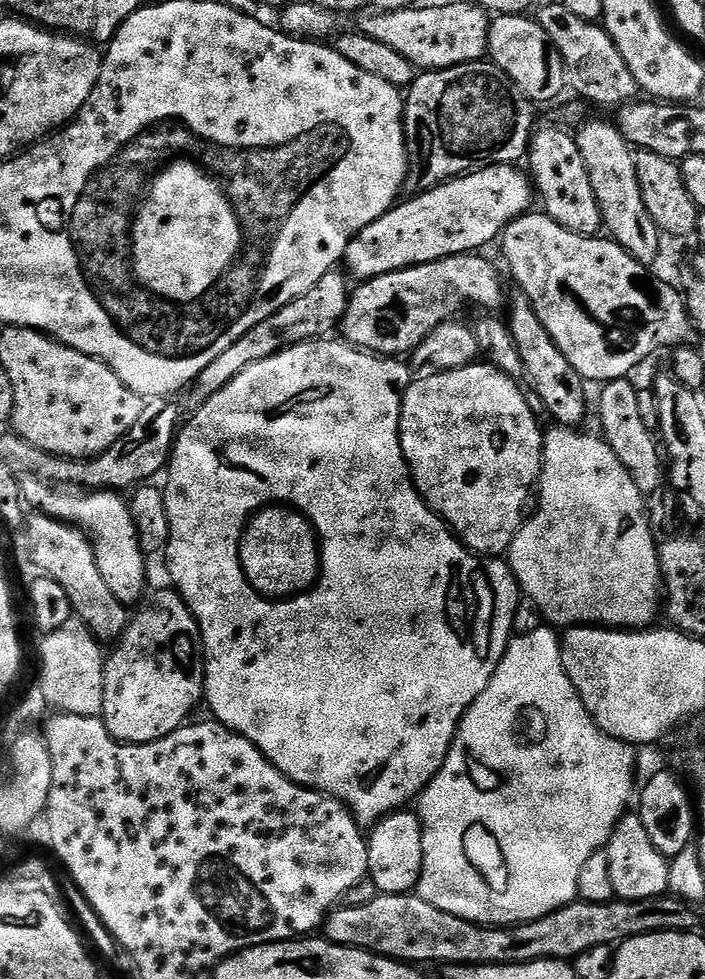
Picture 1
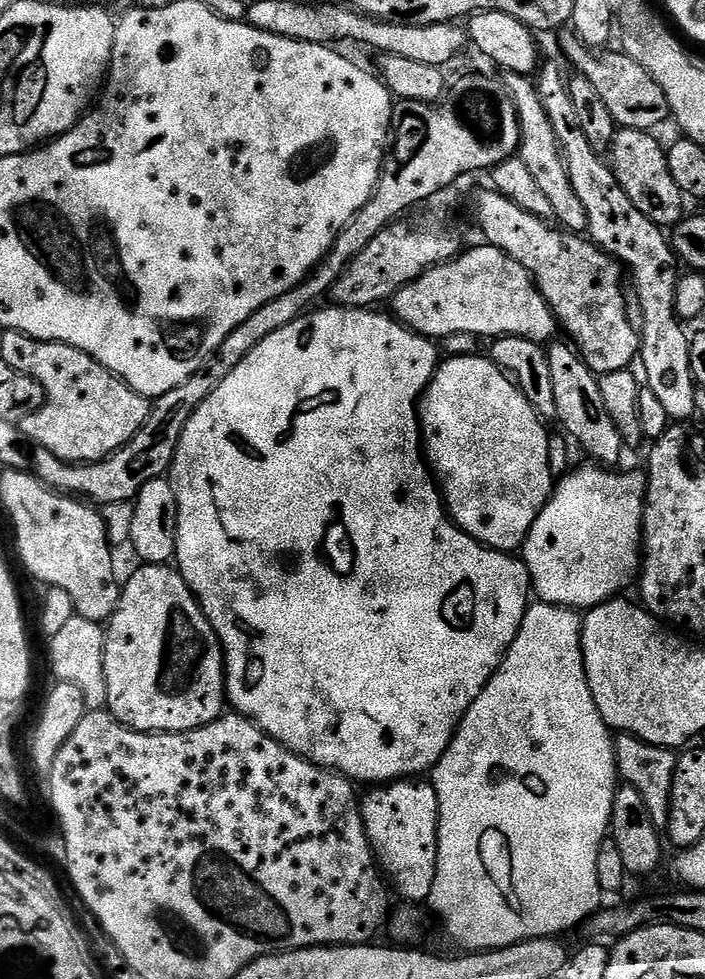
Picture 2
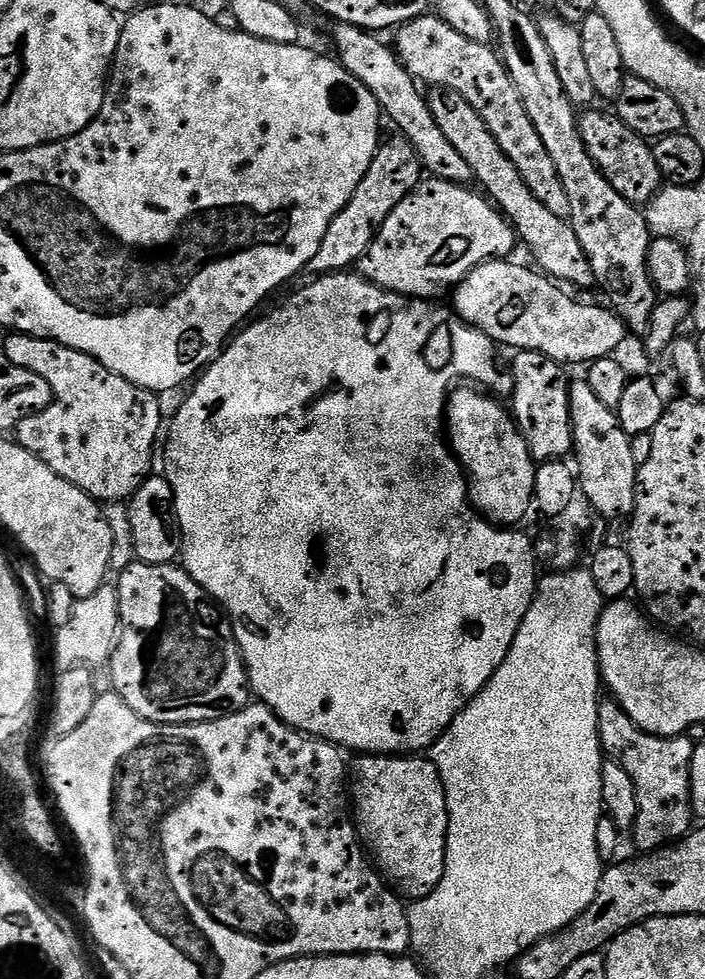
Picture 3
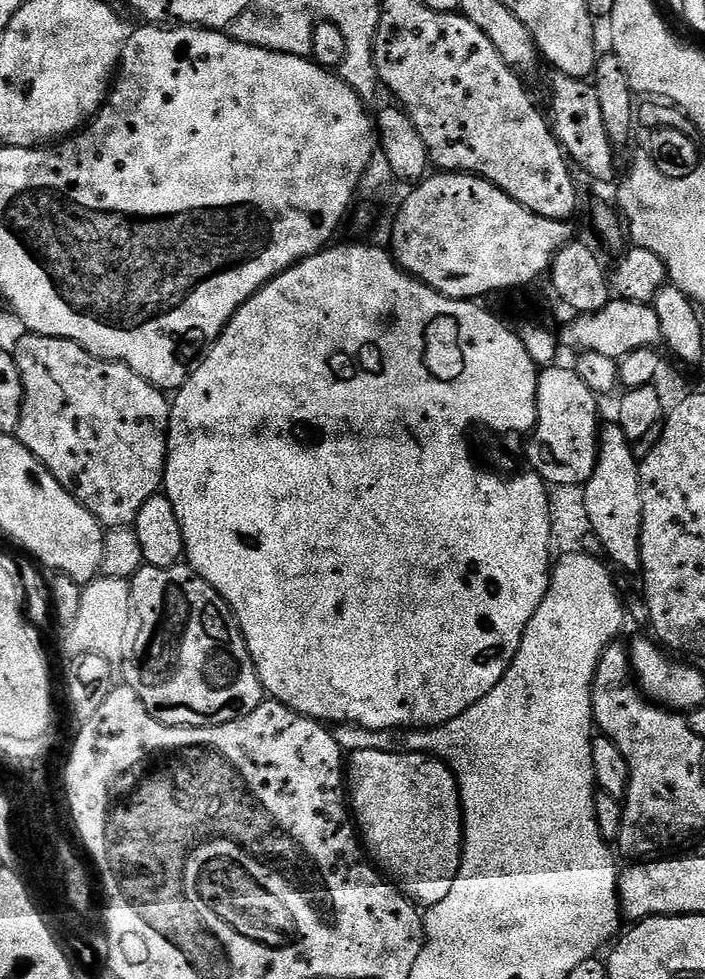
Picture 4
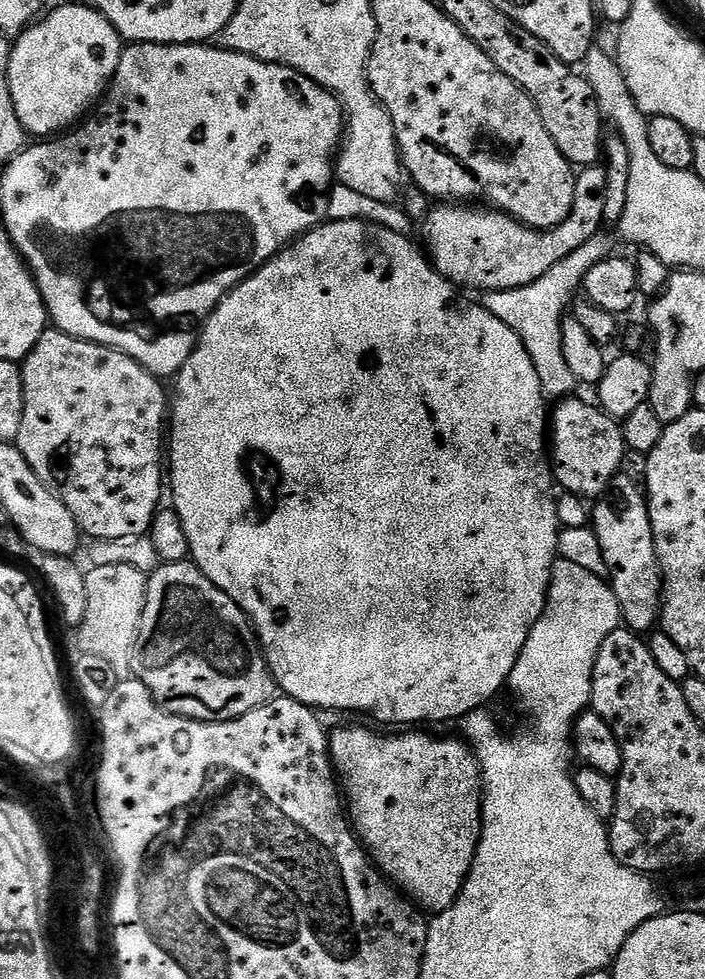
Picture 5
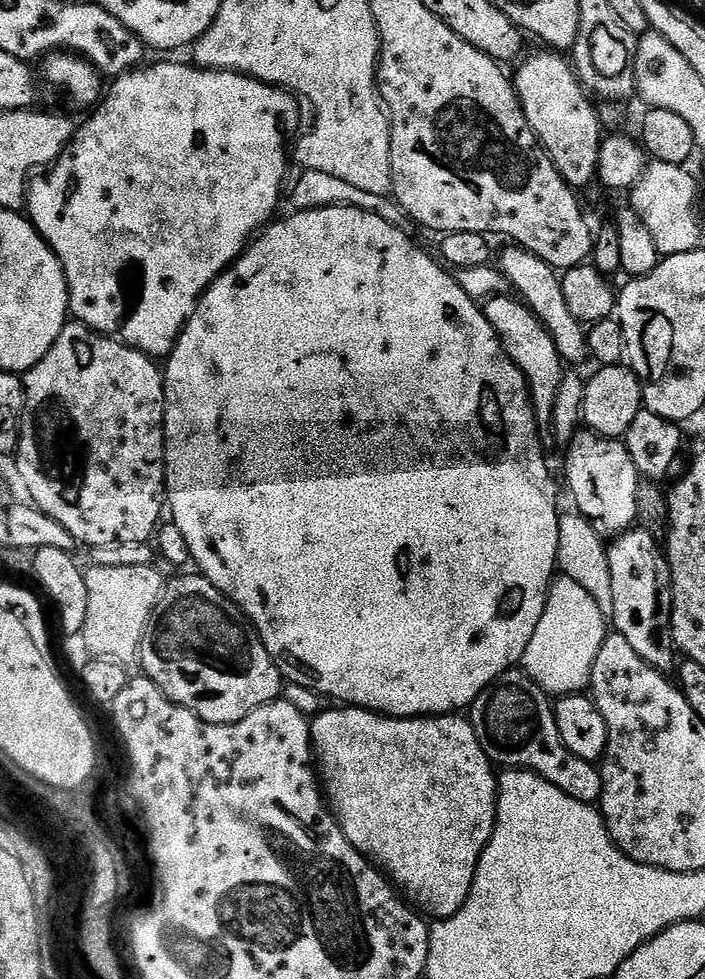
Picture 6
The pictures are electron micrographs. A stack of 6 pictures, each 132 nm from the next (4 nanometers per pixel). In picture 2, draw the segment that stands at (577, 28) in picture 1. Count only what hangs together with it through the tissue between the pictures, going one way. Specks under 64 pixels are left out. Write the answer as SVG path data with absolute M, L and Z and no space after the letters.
M571 30L563 31L560 35L560 46L565 56L576 66L575 71L579 75L590 79L619 127L653 131L669 119L671 108L662 88L640 63L620 50L608 52L612 50L590 49Z

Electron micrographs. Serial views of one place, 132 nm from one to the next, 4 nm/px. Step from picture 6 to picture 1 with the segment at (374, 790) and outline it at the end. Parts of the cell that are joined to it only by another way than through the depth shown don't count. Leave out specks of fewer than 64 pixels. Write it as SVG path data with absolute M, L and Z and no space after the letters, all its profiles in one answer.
M412 810L392 812L380 820L367 837L368 880L377 893L386 896L407 896L415 893L422 878L422 836L424 827L419 815Z

